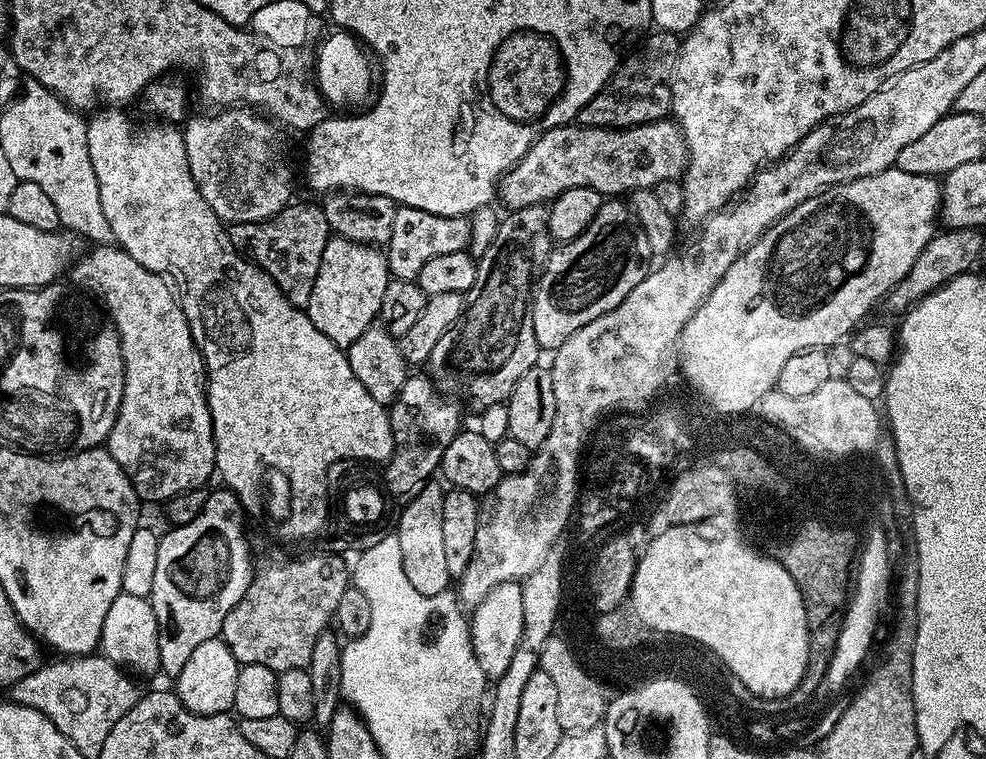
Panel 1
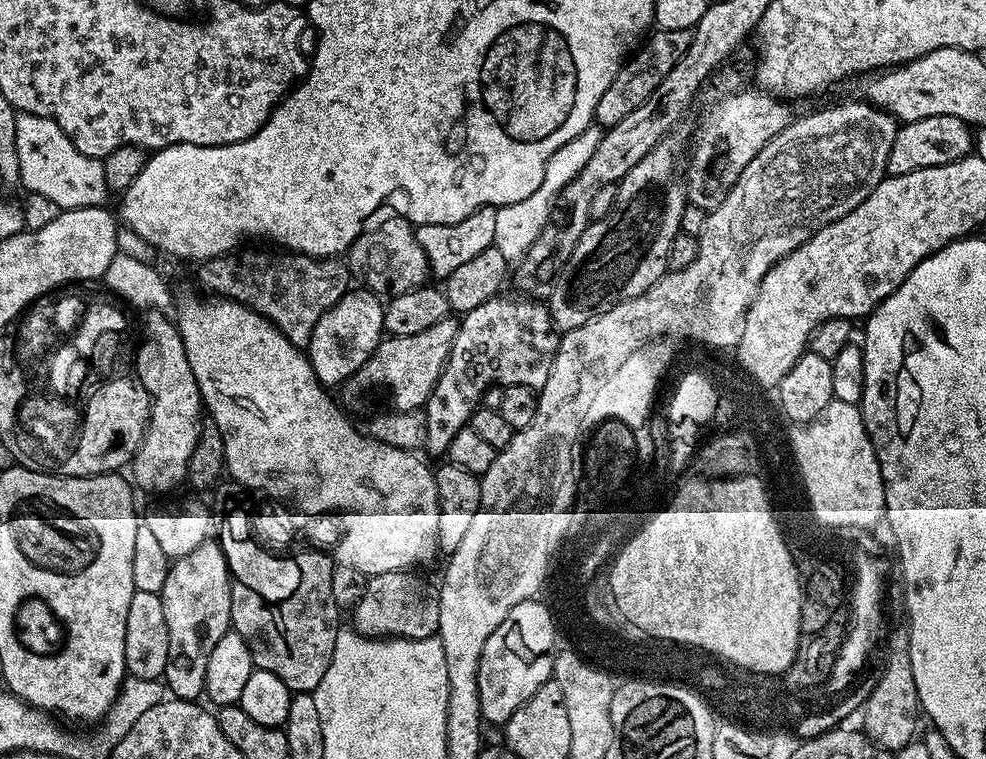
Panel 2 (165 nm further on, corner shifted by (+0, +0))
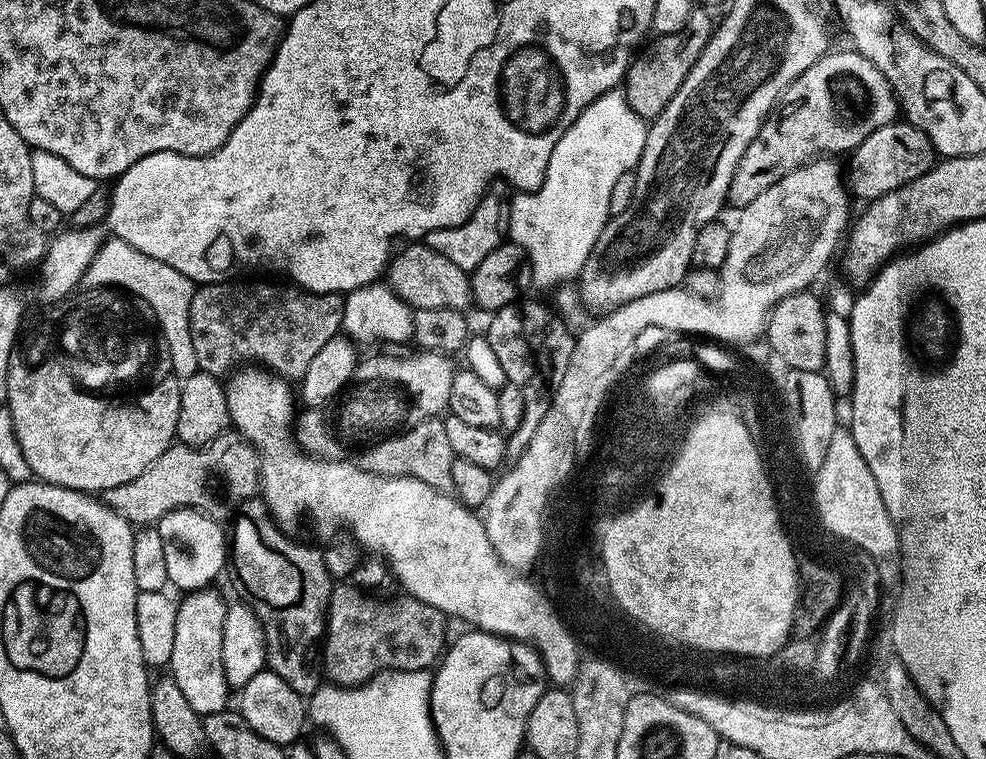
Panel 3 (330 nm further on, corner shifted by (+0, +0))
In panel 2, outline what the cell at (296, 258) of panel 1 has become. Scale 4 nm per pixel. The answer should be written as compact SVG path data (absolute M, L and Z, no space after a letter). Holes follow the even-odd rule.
M237 250L226 252L223 256L215 256L203 261L196 272L205 293L215 294L226 300L237 300L254 310L259 316L265 316L270 323L280 329L281 334L289 342L297 346L307 345L310 334L314 334L314 326L330 306L334 306L350 290L348 283L353 283L354 277L348 271L347 263L340 258L317 258L315 256L302 256L298 252L287 250L272 250L276 252L244 252Z

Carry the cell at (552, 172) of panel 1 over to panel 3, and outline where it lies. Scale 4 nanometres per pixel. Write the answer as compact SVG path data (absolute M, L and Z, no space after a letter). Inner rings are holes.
M829 50L824 53L818 62L814 62L811 72L804 72L790 87L781 94L775 108L768 113L764 121L755 129L756 137L749 139L745 153L734 170L733 180L730 182L727 203L733 204L736 210L745 208L762 190L770 190L774 182L778 182L786 174L793 172L795 168L801 168L809 160L823 157L825 154L840 154L836 152L851 153L874 130L878 130L887 124L897 123L898 105L892 87L888 80L870 62L870 58L862 58L855 50L848 52L835 52Z

